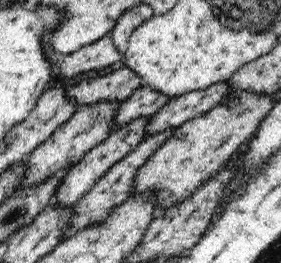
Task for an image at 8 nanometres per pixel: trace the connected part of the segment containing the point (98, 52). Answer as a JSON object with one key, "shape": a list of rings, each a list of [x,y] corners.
{"shape":[[[109,32],[104,38],[77,50],[77,53],[63,58],[59,68],[63,76],[67,78],[76,77],[77,74],[89,72],[90,70],[106,68],[122,60],[121,51],[113,43],[113,36]]]}

